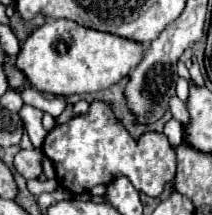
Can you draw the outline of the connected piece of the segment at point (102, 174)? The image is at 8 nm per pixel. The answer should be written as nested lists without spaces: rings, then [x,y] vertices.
[[[105,99],[91,101],[85,115],[72,117],[49,131],[43,143],[43,153],[53,161],[59,187],[73,195],[81,195],[95,185],[109,185],[123,175],[139,193],[159,197],[165,185],[175,179],[177,169],[177,153],[165,133],[147,131],[139,139],[133,139],[113,113],[111,103]]]

